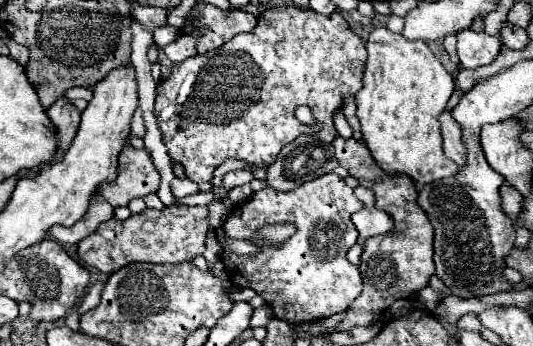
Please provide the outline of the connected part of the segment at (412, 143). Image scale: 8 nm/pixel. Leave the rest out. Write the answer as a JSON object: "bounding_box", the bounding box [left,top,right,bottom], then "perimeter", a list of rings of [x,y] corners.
{"bounding_box":[356,27,458,185],"perimeter":[[[386,27],[372,29],[368,41],[364,87],[356,93],[356,115],[362,137],[376,163],[392,175],[404,173],[420,185],[450,177],[458,171],[442,151],[440,113],[454,93],[454,77],[444,69],[428,43],[410,41]]]}

